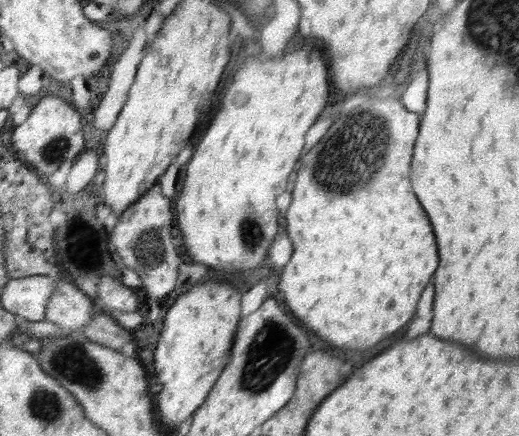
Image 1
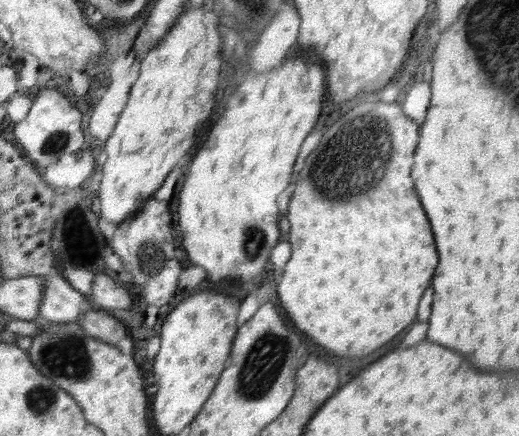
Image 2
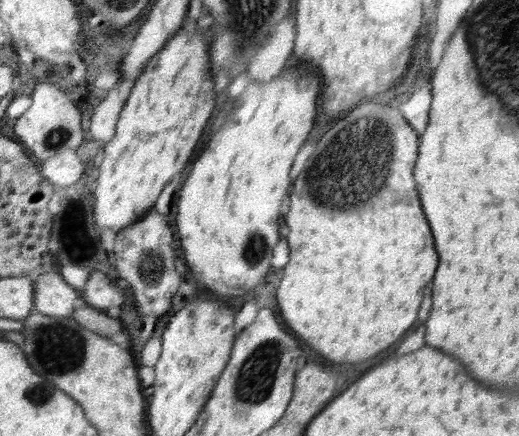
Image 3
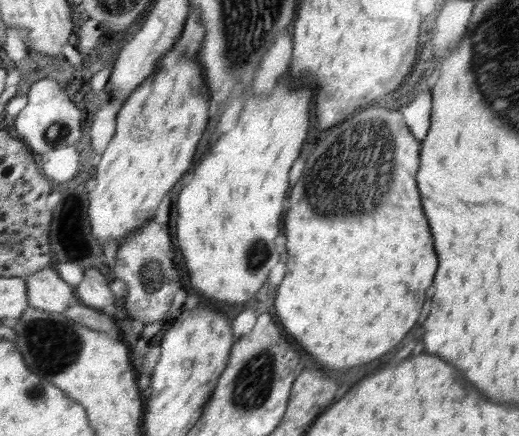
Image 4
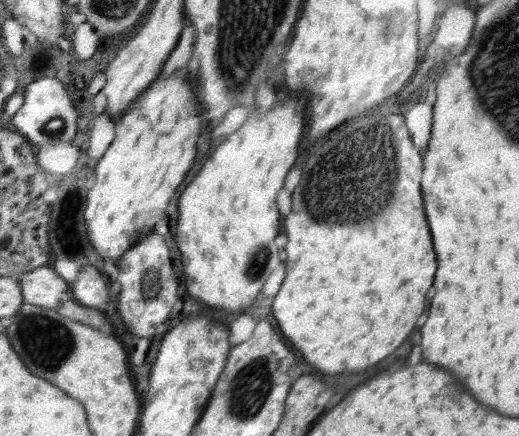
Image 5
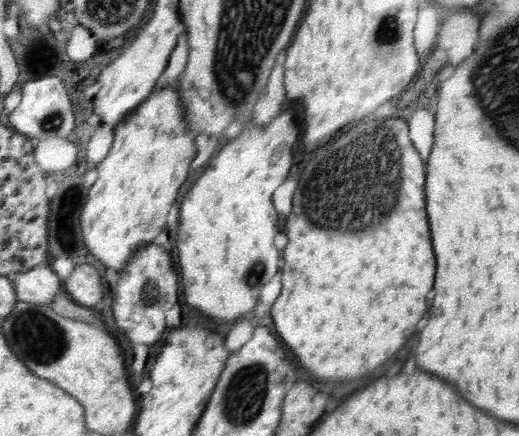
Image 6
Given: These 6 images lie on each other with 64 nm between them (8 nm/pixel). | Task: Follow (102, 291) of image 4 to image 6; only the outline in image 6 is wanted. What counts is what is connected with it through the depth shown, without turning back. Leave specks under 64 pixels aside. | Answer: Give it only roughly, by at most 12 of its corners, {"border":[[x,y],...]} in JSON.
{"border":[[90,264],[76,266],[63,283],[66,295],[93,308],[102,278]]}

